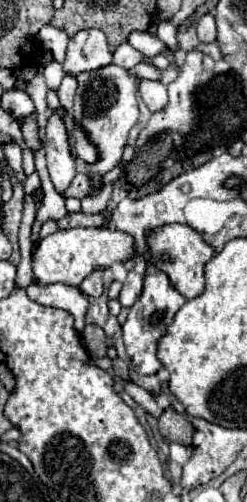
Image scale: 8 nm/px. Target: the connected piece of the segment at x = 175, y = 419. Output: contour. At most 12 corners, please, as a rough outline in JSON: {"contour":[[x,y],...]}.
{"contour":[[166,408],[158,430],[168,442],[192,444],[194,426]]}

